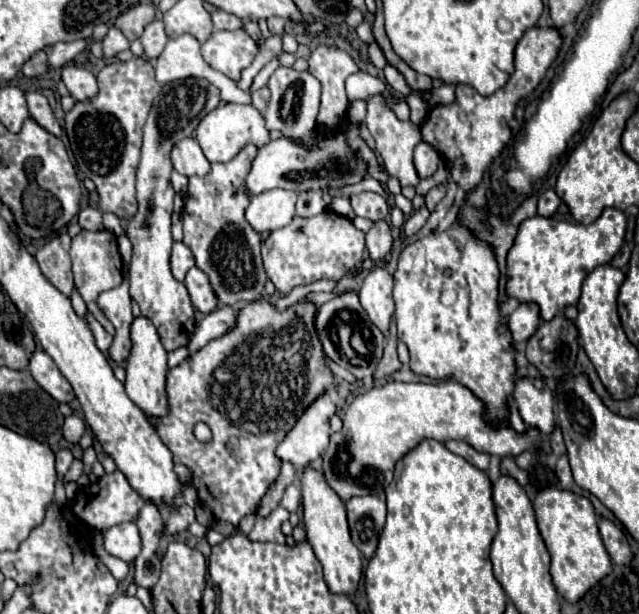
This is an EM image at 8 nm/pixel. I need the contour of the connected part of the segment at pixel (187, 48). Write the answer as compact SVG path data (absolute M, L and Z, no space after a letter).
M182 34L178 38L170 38L156 60L156 80L160 84L168 84L190 76L208 78L214 82L214 76L218 76L218 72L204 62L200 42L194 36Z

